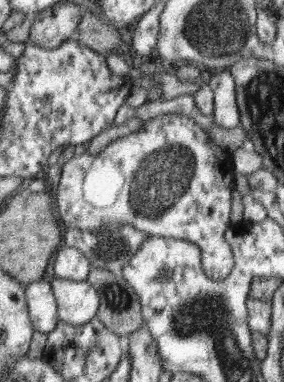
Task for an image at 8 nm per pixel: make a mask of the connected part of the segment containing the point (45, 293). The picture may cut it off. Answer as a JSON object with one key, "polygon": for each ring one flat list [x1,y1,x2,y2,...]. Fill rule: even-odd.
{"polygon":[[40,280,26,285,28,308,35,329,45,334,50,333,60,321,57,314,57,299,53,287,47,280]]}

